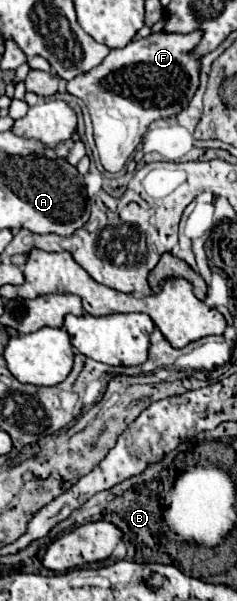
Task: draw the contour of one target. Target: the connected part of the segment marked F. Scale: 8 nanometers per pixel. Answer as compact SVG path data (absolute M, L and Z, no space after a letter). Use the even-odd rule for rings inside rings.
M160 31L146 39L132 41L122 49L110 49L94 71L66 81L68 93L80 97L90 109L96 149L108 173L124 169L152 121L178 115L190 103L198 89L198 59L190 57L190 51L200 39L200 31L188 35Z

